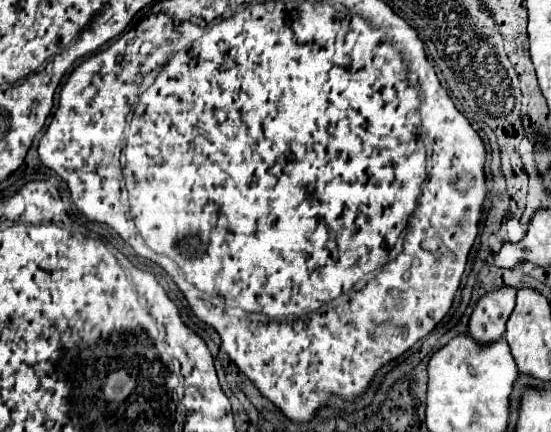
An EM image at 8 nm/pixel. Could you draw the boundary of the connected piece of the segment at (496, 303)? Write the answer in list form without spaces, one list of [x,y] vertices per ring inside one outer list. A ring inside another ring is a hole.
[[[500,287],[482,295],[470,315],[468,331],[480,343],[492,343],[506,331],[506,321],[514,309],[514,287]]]

